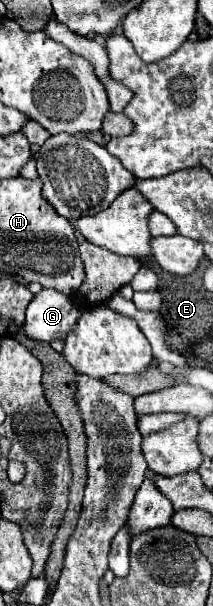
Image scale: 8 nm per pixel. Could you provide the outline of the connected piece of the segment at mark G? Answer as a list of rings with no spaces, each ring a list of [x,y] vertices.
[[[41,290],[27,308],[25,334],[33,340],[51,342],[55,338],[65,338],[73,330],[83,308],[57,290]]]

